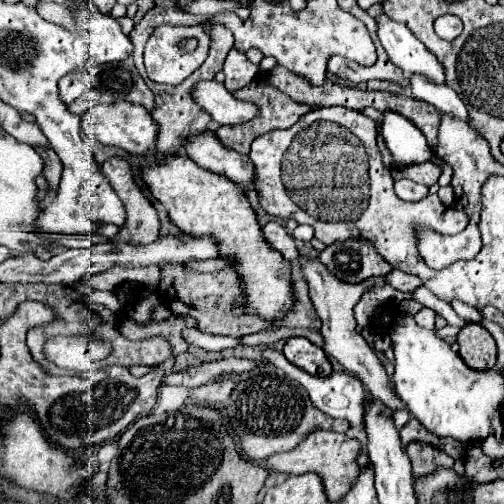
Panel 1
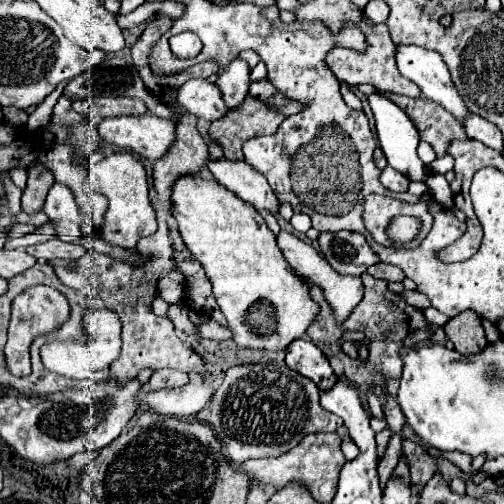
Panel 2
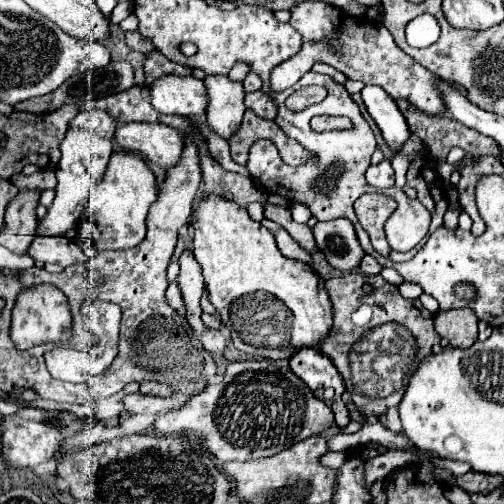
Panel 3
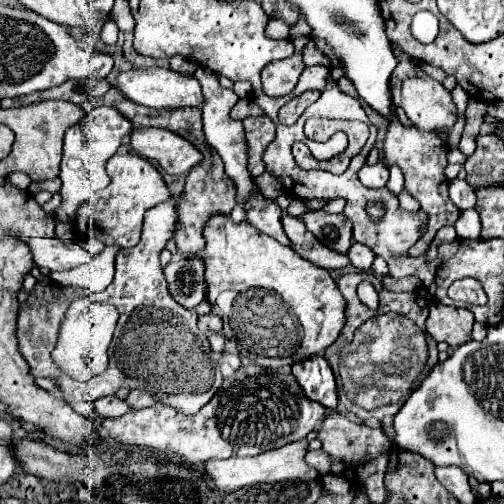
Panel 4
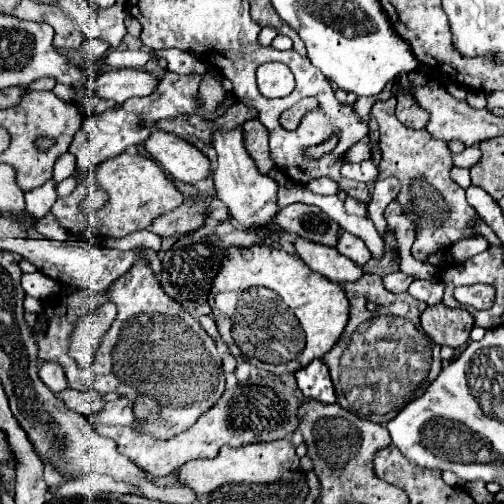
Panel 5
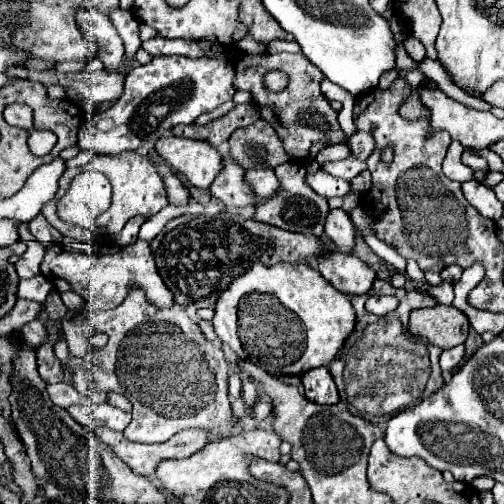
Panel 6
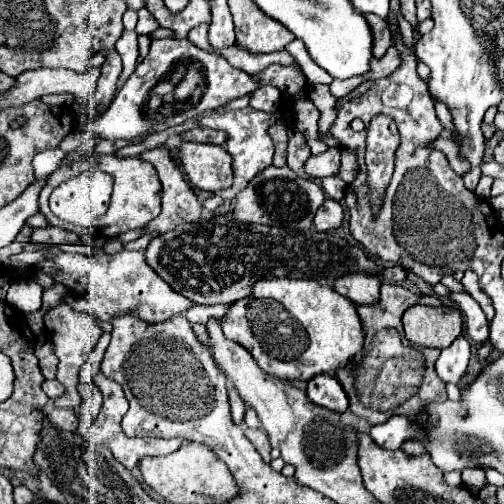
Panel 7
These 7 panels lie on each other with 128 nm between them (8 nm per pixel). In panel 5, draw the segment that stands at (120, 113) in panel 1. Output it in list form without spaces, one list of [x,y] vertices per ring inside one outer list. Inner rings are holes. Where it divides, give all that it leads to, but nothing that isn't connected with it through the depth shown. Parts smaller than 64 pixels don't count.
[[[154,130],[144,142],[144,150],[174,180],[194,184],[210,176],[210,160],[192,144],[174,134]]]

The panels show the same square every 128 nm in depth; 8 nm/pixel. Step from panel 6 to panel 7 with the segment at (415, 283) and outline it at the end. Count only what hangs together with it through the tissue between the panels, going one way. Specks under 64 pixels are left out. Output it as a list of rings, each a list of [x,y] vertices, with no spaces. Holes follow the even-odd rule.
[[[450,292],[450,300],[464,312],[470,338],[480,344],[488,340],[488,322],[482,308],[466,292]]]

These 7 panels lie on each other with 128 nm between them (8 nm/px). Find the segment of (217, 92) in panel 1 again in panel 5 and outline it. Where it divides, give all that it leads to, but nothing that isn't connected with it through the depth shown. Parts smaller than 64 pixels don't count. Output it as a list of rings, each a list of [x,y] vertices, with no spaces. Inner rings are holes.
[[[110,70],[98,76],[94,92],[100,98],[112,98],[124,104],[132,96],[150,96],[156,92],[160,78],[146,70]]]

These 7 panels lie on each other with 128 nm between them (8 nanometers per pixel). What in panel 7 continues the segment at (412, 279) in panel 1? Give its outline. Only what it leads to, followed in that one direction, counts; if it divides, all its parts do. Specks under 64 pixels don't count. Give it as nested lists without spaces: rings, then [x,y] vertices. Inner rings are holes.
[[[326,200],[320,208],[320,212],[316,212],[316,220],[314,220],[314,226],[316,230],[320,232],[326,232],[326,230],[336,230],[342,226],[342,220],[344,220],[344,210],[342,206],[336,202],[336,200]]]

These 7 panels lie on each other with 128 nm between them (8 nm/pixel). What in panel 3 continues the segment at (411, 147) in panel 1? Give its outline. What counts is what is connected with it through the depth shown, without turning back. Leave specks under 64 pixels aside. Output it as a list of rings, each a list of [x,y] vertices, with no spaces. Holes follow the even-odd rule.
[[[366,86],[362,90],[362,100],[368,108],[368,114],[380,128],[388,148],[394,152],[394,156],[400,154],[402,146],[406,144],[412,132],[406,124],[406,118],[398,110],[396,102],[380,86]]]

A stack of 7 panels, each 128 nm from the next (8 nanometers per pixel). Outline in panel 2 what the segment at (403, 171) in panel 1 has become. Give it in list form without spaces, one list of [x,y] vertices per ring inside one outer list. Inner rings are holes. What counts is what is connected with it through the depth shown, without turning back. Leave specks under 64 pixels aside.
[[[446,154],[442,158],[436,158],[428,168],[432,170],[432,174],[446,174],[452,170],[452,166],[454,166],[454,160],[452,160],[452,156]]]

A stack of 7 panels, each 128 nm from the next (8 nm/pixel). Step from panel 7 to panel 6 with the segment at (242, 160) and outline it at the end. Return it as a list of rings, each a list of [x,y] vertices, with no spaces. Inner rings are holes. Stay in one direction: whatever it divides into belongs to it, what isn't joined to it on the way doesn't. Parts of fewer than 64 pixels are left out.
[[[252,168],[248,172],[248,184],[256,188],[256,194],[260,198],[272,198],[276,192],[280,192],[280,182],[274,176],[272,168]]]

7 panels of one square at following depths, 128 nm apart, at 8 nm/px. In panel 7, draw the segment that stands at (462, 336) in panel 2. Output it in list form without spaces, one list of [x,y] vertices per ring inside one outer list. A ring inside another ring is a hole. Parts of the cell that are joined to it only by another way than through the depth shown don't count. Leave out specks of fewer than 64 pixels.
[[[410,306],[402,320],[406,338],[420,346],[448,348],[462,332],[462,314],[454,306]]]

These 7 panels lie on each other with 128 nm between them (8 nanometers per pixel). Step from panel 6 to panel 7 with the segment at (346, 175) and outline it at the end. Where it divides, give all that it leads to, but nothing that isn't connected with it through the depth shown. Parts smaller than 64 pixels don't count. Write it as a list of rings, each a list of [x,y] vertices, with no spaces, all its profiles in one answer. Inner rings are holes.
[[[330,148],[324,154],[310,156],[304,172],[310,178],[324,178],[324,176],[336,176],[340,170],[340,148]]]

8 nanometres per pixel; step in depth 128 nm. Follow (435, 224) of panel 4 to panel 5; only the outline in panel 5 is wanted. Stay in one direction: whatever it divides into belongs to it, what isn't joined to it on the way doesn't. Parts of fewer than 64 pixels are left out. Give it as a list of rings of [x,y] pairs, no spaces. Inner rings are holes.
[[[392,96],[390,100],[378,100],[372,106],[372,112],[380,124],[382,140],[382,162],[378,164],[378,168],[380,178],[402,178],[400,202],[410,218],[416,218],[418,224],[418,236],[412,246],[412,256],[416,260],[422,260],[422,256],[434,254],[440,246],[452,246],[456,240],[470,236],[468,220],[472,220],[476,212],[466,202],[464,190],[450,178],[450,170],[454,168],[454,164],[448,144],[444,140],[432,138],[426,130],[406,128],[394,116],[394,104],[396,98]]]

